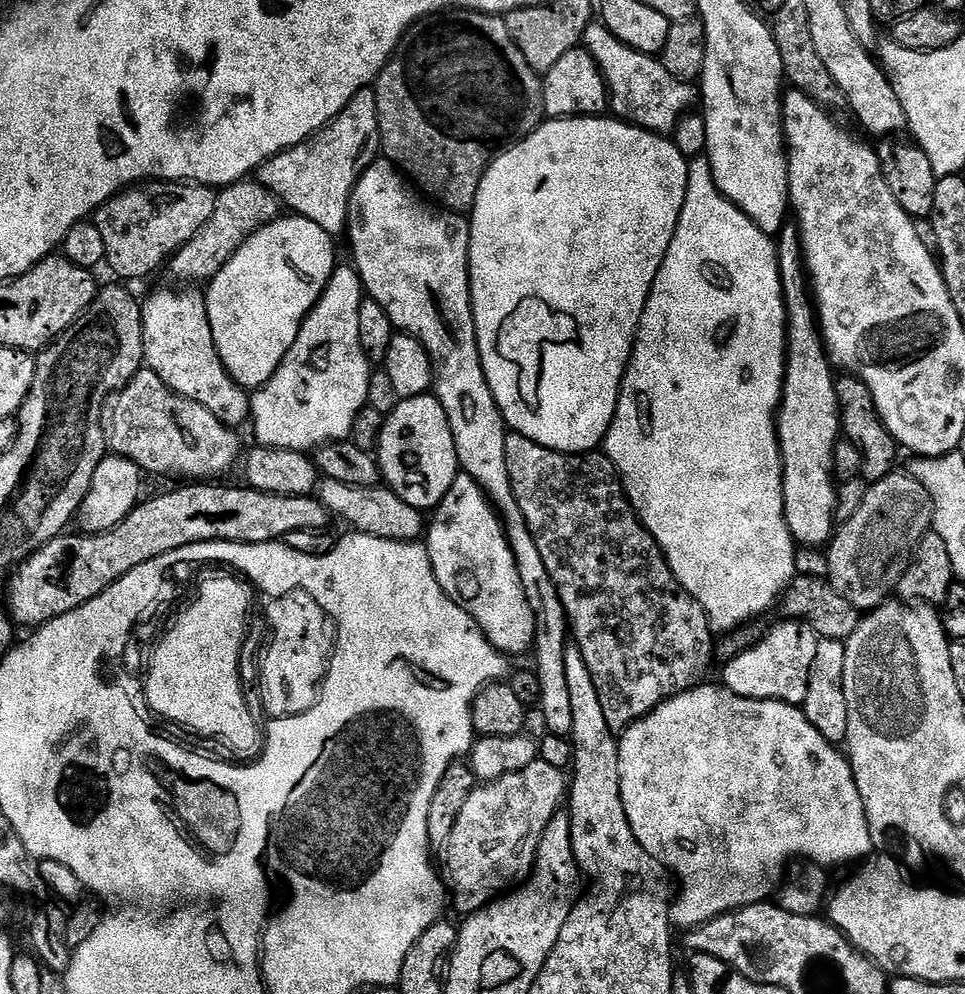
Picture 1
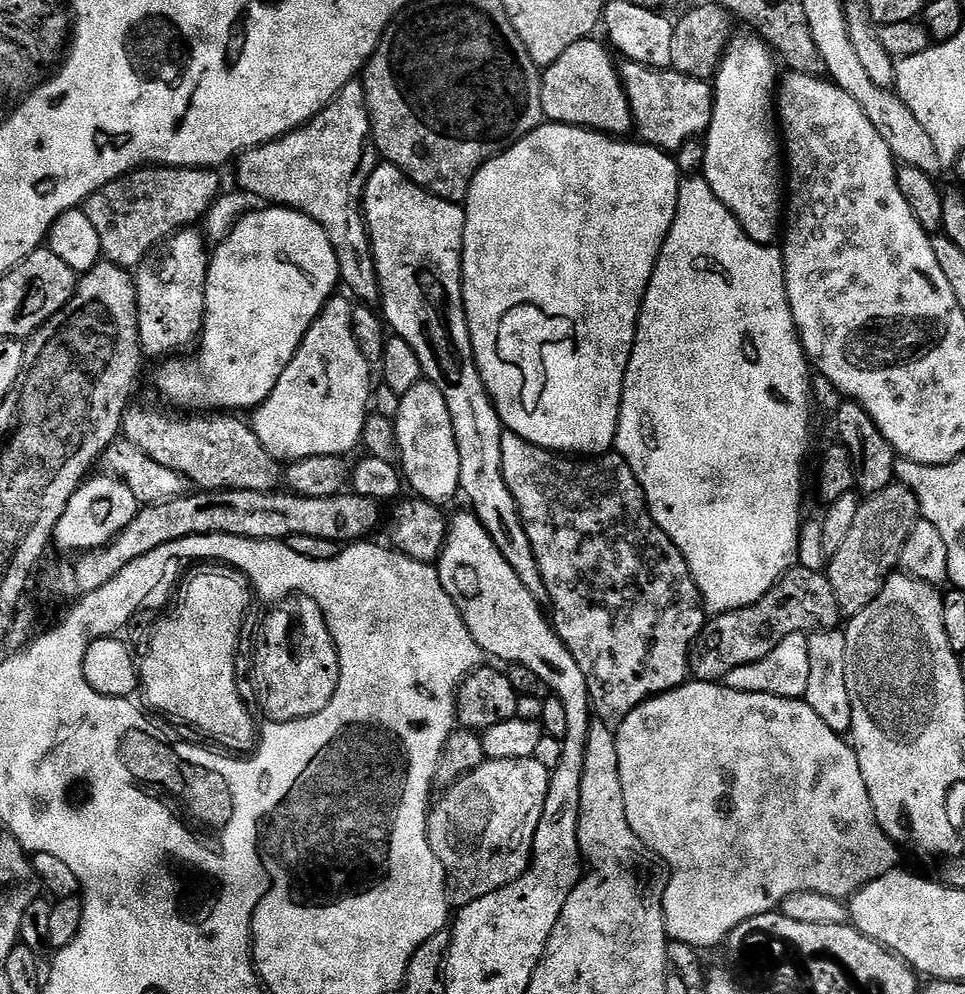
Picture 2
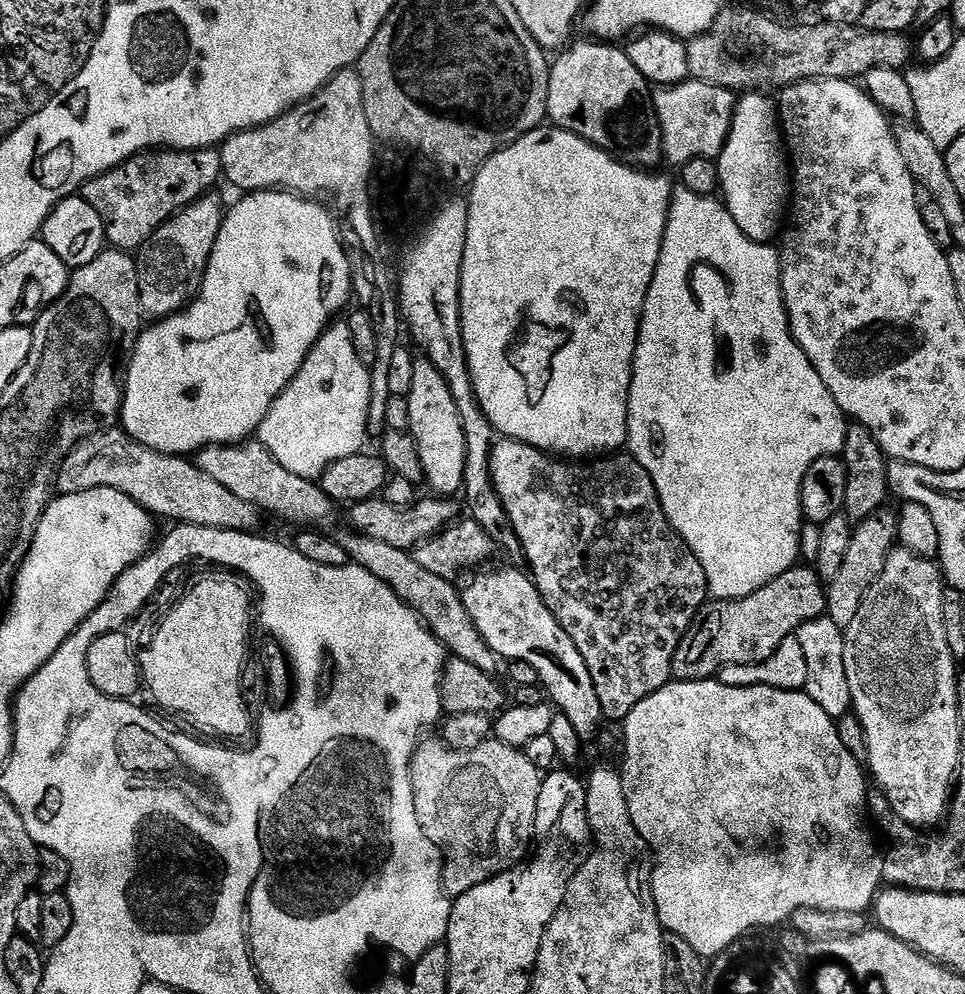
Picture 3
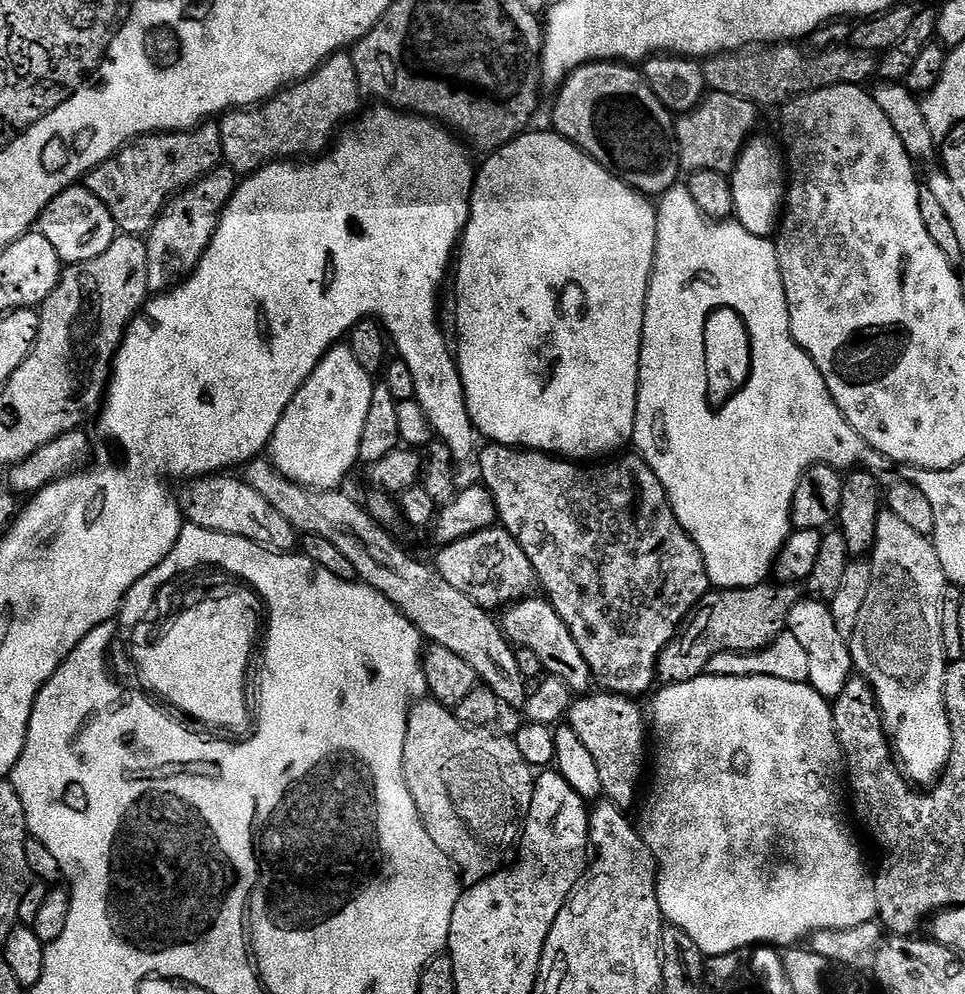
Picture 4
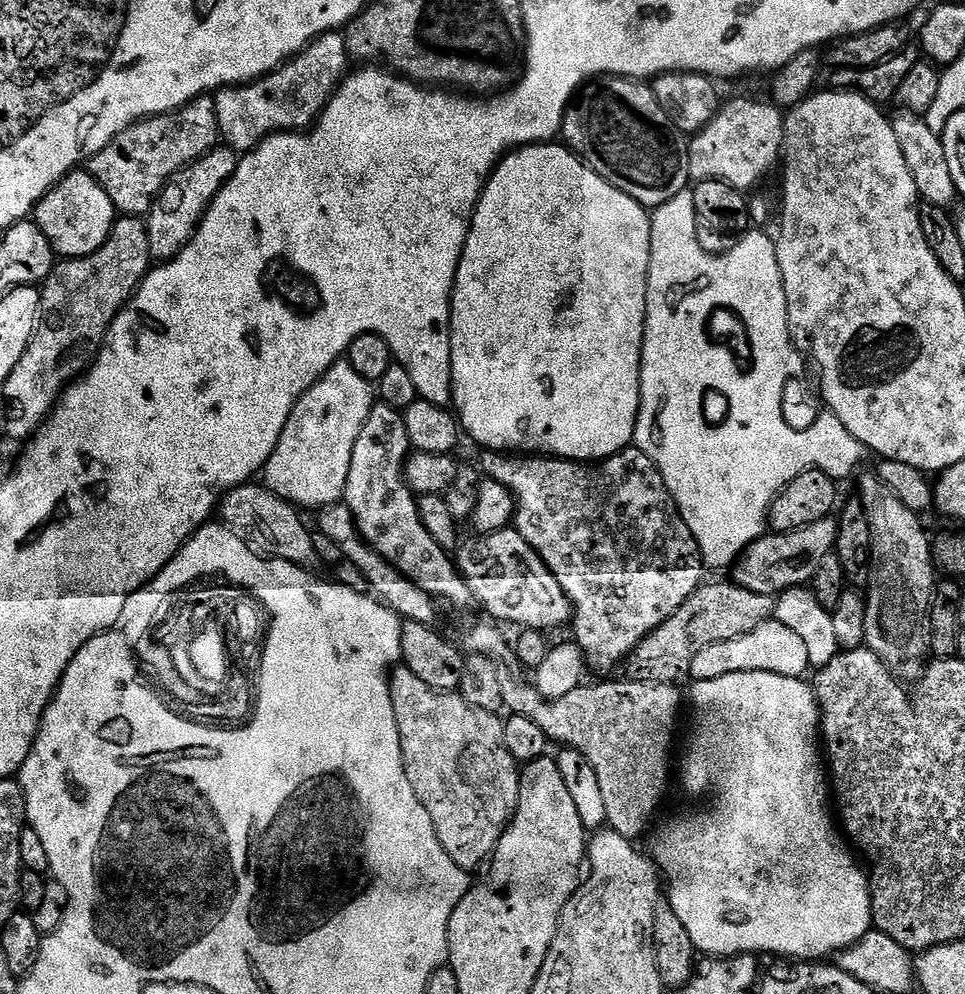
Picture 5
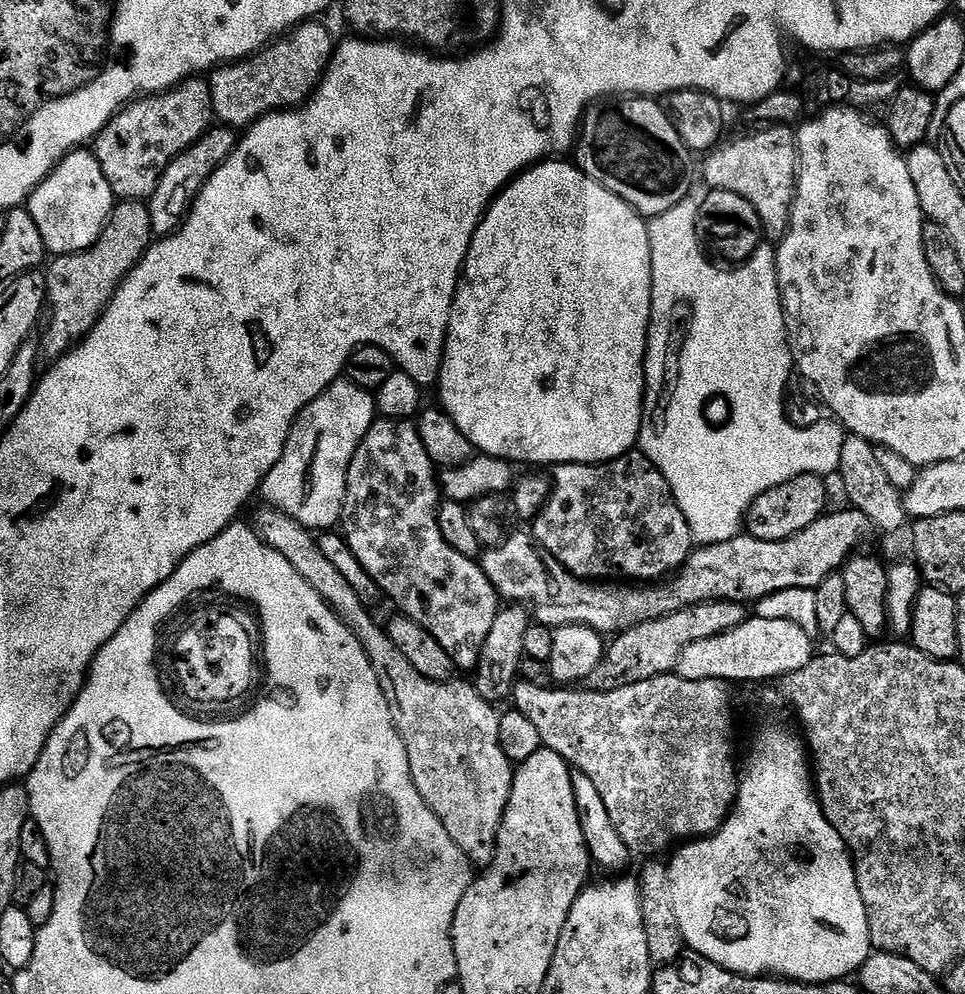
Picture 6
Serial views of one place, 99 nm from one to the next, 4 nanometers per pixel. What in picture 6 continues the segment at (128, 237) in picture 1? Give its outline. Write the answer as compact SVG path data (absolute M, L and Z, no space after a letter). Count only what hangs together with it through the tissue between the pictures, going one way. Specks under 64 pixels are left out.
M189 78L168 92L158 92L137 98L125 104L94 141L94 151L106 178L112 187L113 197L120 200L147 201L154 194L166 166L178 158L194 142L198 142L213 127L212 85L204 78Z

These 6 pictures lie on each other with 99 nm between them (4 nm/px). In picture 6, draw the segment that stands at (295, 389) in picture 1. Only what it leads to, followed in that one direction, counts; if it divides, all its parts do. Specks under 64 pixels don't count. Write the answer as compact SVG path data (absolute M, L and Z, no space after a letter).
M341 378L335 380L327 390L314 402L310 402L296 415L290 434L286 438L286 446L282 450L282 458L266 474L262 485L262 497L265 505L282 510L294 522L313 530L332 530L340 523L342 506L346 498L346 478L348 467L370 426L378 419L376 397L369 389L359 388L353 380Z

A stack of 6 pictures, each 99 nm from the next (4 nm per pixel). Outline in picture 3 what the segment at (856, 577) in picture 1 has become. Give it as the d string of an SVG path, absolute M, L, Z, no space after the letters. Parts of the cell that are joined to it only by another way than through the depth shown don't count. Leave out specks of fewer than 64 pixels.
M885 506L880 511L870 514L870 518L861 520L855 525L850 538L850 550L846 550L846 559L842 562L842 570L838 570L838 574L834 574L834 578L827 585L826 615L839 628L846 629L850 626L850 622L854 622L854 614L858 614L868 587L878 578L889 553L897 547L898 515L890 509L891 507Z

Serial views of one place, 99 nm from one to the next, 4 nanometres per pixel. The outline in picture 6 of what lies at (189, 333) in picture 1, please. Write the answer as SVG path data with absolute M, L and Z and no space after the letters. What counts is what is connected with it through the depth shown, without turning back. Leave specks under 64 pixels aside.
M213 126L201 140L194 142L185 152L178 154L178 158L174 158L170 166L166 166L154 194L147 201L152 219L153 237L163 238L178 231L202 186L212 177L214 170L218 170L218 166L222 166L232 157L237 143L238 136L233 129L227 126Z

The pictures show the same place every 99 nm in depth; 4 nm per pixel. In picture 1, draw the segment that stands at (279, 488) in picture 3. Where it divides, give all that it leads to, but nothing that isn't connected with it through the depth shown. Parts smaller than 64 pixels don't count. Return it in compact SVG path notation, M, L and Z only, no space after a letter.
M147 366L141 367L135 378L120 389L111 401L103 422L105 445L115 455L137 464L145 473L157 472L164 476L167 472L177 472L180 476L188 476L184 478L189 481L196 482L201 478L220 478L223 472L230 471L235 464L237 467L242 460L240 440L236 437L235 427L214 418L214 414L210 414L206 406L198 406L198 402L182 398L177 392L170 390L170 386L166 386L166 382L162 382L162 378L158 378L158 374L151 372Z

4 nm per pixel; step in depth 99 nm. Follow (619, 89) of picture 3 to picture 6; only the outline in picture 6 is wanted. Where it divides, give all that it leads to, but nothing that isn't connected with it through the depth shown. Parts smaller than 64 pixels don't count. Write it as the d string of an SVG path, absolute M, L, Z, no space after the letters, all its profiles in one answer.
M626 96L593 104L584 114L574 156L590 179L606 186L645 218L666 214L693 191L694 153L682 142L665 105L656 98Z

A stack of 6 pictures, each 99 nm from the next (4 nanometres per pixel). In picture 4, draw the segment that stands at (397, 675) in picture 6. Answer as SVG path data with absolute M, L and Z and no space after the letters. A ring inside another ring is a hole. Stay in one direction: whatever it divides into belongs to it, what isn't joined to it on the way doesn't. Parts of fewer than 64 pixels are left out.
M213 474L187 481L188 489L179 493L181 509L187 523L202 526L222 534L234 534L262 546L267 552L292 554L298 548L298 533L254 486L250 486L236 474ZM431 698L417 699L408 715L404 747L406 786L410 786L414 806L418 806L418 814L426 826L426 834L434 838L434 846L438 846L438 850L450 858L461 881L468 886L490 878L513 859L536 785L534 770L526 758L518 754L515 739L503 740L492 732L465 727L453 709Z

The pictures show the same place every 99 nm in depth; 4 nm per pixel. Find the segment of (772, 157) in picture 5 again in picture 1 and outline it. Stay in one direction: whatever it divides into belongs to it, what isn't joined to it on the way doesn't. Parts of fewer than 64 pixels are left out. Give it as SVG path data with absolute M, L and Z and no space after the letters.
M593 22L588 27L582 46L591 54L604 75L613 117L631 121L637 128L645 128L648 132L672 134L676 131L680 117L693 111L692 103L695 100L697 103L698 92L689 81L674 78L674 74L670 74L656 56L642 54L614 38L614 34L610 34L602 22Z

